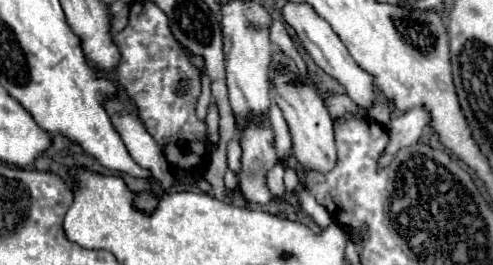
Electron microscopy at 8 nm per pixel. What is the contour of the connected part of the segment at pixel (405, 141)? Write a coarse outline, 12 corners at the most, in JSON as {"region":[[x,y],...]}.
{"region":[[422,108],[398,114],[386,126],[388,144],[380,168],[394,162],[398,150],[418,142],[430,114]]}

